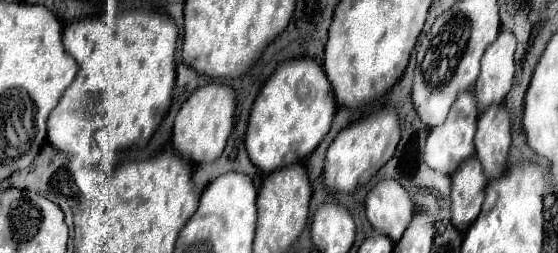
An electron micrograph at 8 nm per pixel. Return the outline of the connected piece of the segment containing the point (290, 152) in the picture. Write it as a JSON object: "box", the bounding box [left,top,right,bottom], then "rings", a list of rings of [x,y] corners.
{"box":[245,60,337,174],"rings":[[[285,60],[261,88],[245,134],[251,162],[265,174],[303,162],[325,138],[337,110],[333,88],[315,60]]]}

